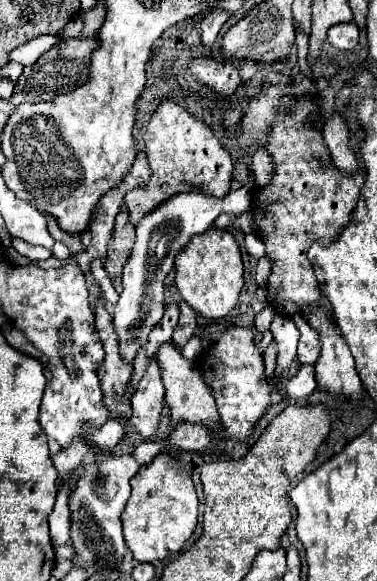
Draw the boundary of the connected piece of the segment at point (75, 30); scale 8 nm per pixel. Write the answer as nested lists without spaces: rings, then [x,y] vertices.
[[[74,18],[70,24],[66,24],[56,36],[58,38],[76,38],[82,34],[82,28],[84,28],[84,22],[80,18]]]

